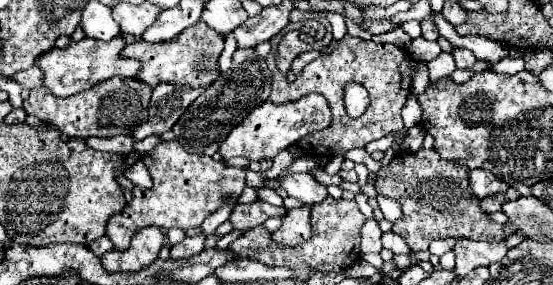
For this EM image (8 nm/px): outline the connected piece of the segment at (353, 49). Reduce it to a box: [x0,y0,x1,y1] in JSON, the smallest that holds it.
[266,22,419,155]

